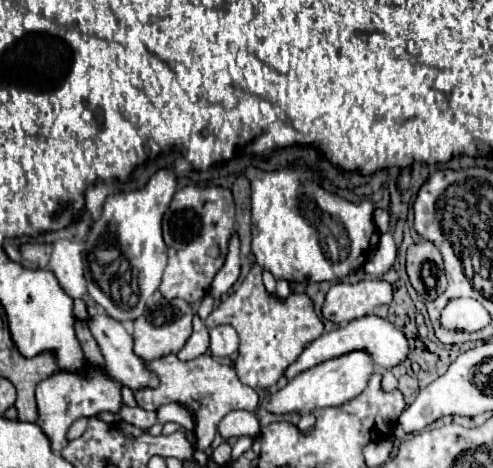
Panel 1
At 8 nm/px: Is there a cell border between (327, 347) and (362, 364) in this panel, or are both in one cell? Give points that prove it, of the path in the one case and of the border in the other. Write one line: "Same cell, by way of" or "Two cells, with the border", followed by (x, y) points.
Two cells, with the border (318, 365), (322, 361), (344, 356), (344, 353), (362, 350), (368, 352), (369, 356), (372, 356), (377, 367)

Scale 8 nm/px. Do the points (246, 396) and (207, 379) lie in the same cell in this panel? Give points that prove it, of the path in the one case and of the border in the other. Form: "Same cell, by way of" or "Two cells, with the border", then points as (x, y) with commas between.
Same cell, by way of (225, 386)

